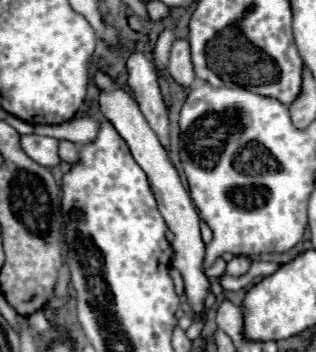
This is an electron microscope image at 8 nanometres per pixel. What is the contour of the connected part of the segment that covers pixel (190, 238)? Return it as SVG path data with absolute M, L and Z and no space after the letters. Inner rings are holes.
M98 70L94 76L96 88L100 90L98 94L98 104L100 104L100 114L104 120L108 120L116 132L126 140L132 158L136 160L136 164L146 172L148 176L148 184L150 190L158 202L158 210L162 214L162 218L166 220L166 226L174 232L174 240L172 240L172 266L176 270L180 270L182 278L184 278L184 288L186 288L186 296L188 302L192 306L192 312L202 314L204 312L204 298L208 294L208 278L204 276L202 270L202 260L204 260L204 242L200 238L200 216L198 210L190 198L190 194L184 190L176 168L172 166L166 150L162 148L162 144L158 142L158 136L152 132L152 128L148 126L146 118L142 116L138 104L134 102L134 98L104 70Z

